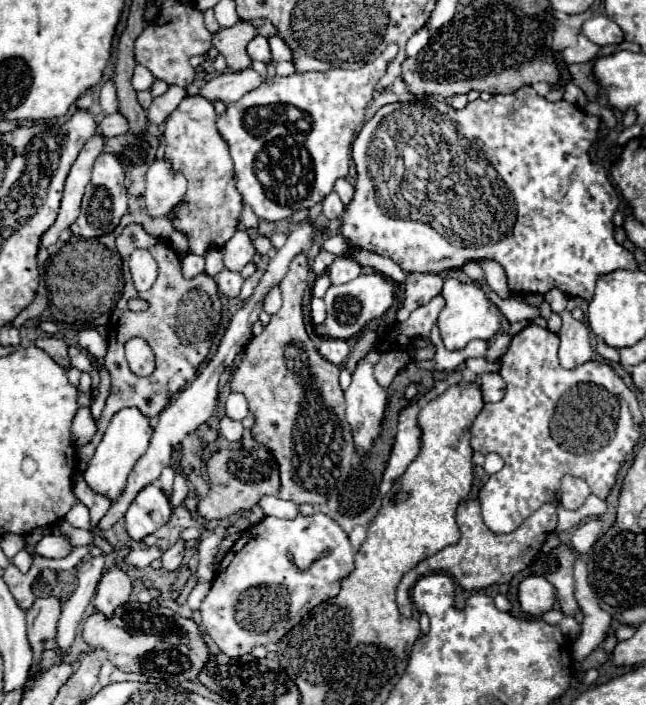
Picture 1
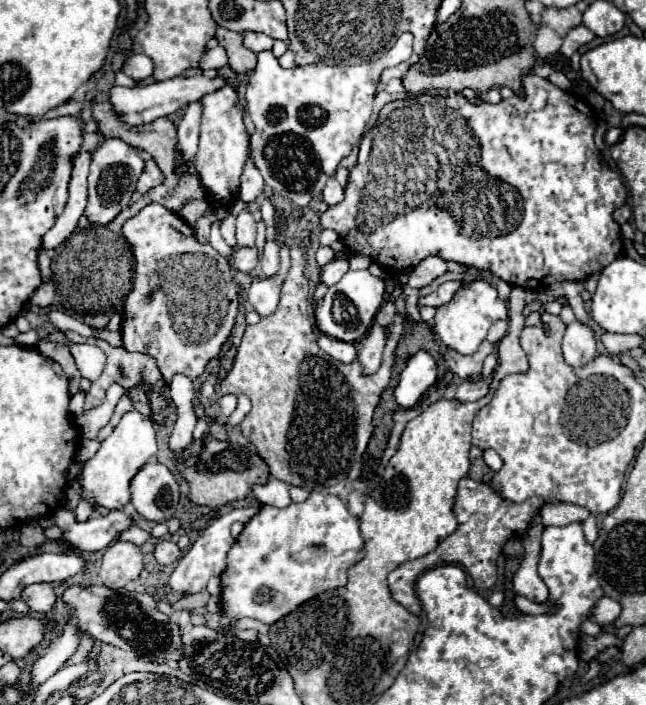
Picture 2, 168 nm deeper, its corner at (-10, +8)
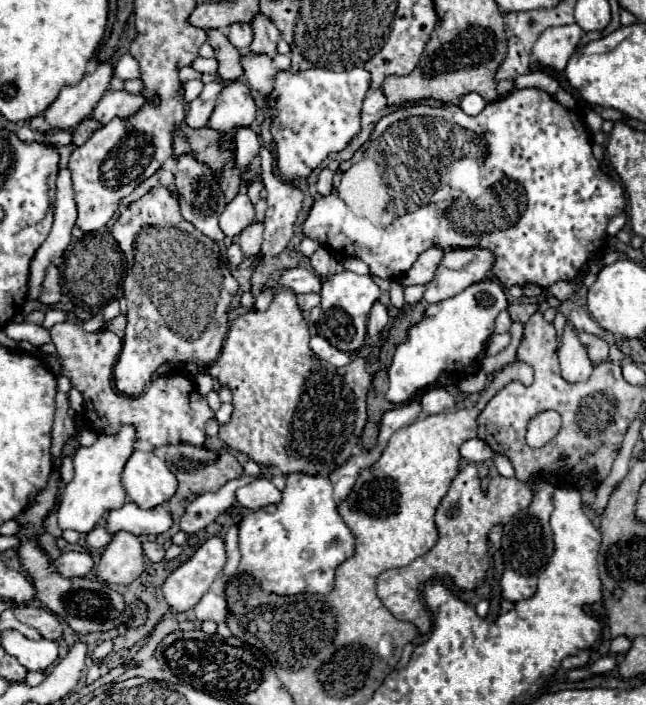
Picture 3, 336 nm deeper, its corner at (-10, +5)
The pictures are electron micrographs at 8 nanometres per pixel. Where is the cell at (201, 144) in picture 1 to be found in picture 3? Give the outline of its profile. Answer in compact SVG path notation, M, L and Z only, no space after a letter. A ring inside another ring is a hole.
M236 80L230 82L222 88L218 104L208 120L208 128L216 130L222 134L220 146L236 156L236 146L234 146L234 134L242 126L250 126L256 118L256 104L250 96L250 90L244 86L244 82Z

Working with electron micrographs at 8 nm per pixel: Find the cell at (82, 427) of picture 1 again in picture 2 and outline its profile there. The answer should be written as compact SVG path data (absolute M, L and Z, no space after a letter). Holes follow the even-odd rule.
M66 331L64 335L66 335L70 341L74 341L74 343L90 343L90 345L100 347L100 349L106 353L106 359L108 359L104 373L96 379L96 383L92 383L90 393L86 395L86 405L84 405L86 409L92 409L92 407L102 405L104 393L106 393L106 389L108 389L112 383L122 385L126 391L130 391L130 389L134 389L134 387L144 387L144 393L146 393L146 397L148 397L148 405L150 405L150 409L152 409L152 421L158 423L158 425L164 425L164 423L166 423L166 417L168 417L168 401L166 401L166 397L164 397L164 389L166 389L168 385L166 385L166 381L162 379L162 375L160 375L160 371L158 371L154 359L150 359L148 355L130 353L130 351L126 351L124 347L118 347L118 349L116 349L116 347L112 347L108 341L102 341L102 339L96 339L96 337L82 337L82 335L74 333L74 331Z

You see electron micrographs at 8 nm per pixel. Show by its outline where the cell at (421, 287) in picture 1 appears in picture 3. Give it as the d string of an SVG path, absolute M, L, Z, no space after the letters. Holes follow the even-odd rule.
M430 248L424 254L420 254L420 258L414 262L414 266L404 274L402 284L404 286L426 286L430 284L430 278L434 278L434 270L438 268L440 260L442 260L442 250L440 248Z

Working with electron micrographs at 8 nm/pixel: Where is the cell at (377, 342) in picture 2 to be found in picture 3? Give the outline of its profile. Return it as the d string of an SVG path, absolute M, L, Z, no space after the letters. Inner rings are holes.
M376 302L370 310L370 316L368 316L368 338L374 344L378 342L378 334L384 330L386 324L388 324L388 312L380 302Z

